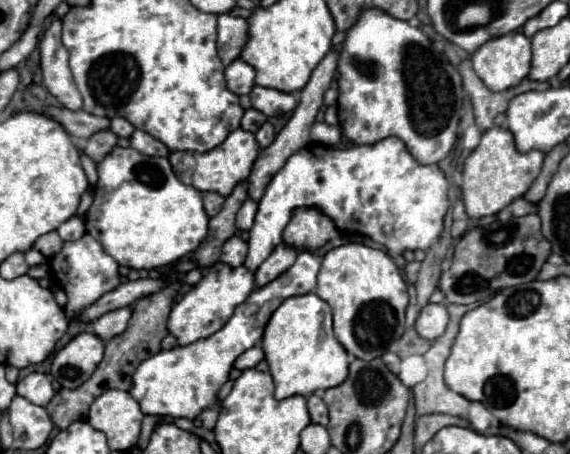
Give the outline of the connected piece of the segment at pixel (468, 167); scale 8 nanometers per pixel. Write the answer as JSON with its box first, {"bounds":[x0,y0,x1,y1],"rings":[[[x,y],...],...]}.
{"bounds":[463,127,543,221],"rings":[[[491,127],[483,133],[477,149],[467,157],[463,167],[463,203],[471,221],[479,221],[485,215],[495,215],[517,197],[525,195],[531,183],[537,179],[543,165],[541,151],[519,153],[513,143],[513,133],[501,127]]]}

